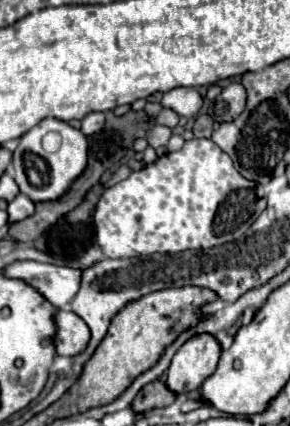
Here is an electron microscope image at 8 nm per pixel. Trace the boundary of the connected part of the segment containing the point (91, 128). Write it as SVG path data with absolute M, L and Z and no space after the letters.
M91 112L91 114L87 114L83 120L81 120L81 132L85 134L85 136L91 136L91 134L95 134L95 132L99 132L101 128L103 128L103 124L105 124L105 114L103 112Z

